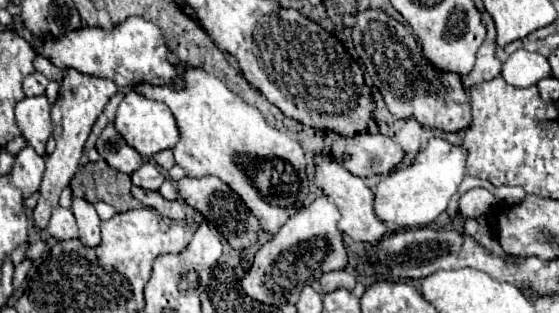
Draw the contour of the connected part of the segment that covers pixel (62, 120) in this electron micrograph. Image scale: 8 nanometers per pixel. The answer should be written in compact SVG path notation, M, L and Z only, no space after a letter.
M66 70L64 78L62 78L62 84L60 84L58 98L52 104L52 122L54 122L52 136L56 140L56 150L46 160L46 172L44 172L44 178L42 178L42 184L40 184L40 200L34 208L36 228L46 228L46 224L50 220L50 212L52 212L54 204L58 204L62 188L68 186L72 176L76 174L78 160L82 156L84 142L90 134L90 128L94 126L96 118L104 110L110 96L116 94L116 90L118 90L118 86L112 80L80 74L76 70Z

